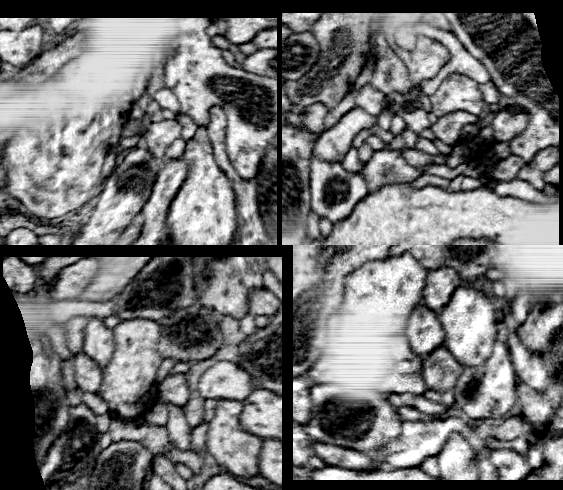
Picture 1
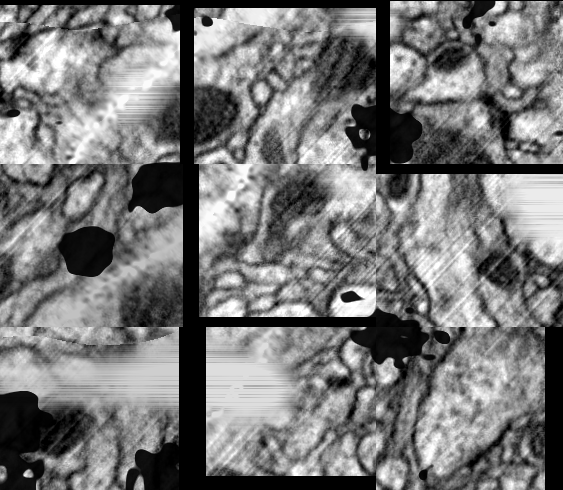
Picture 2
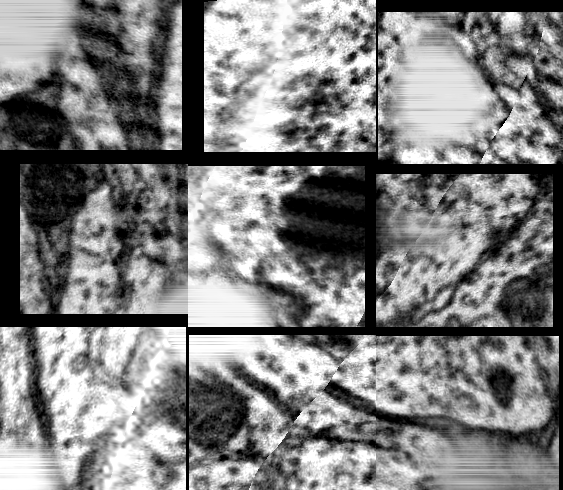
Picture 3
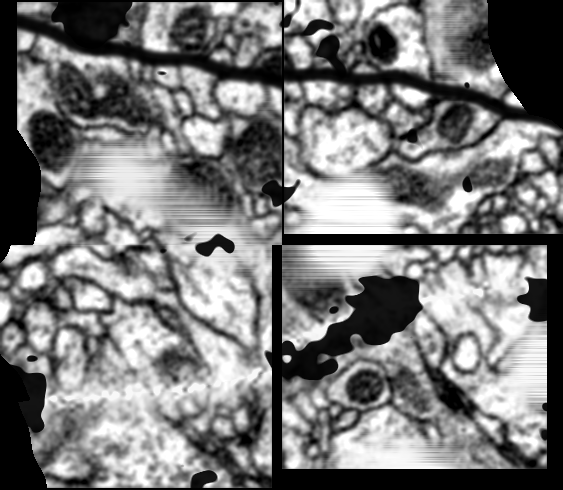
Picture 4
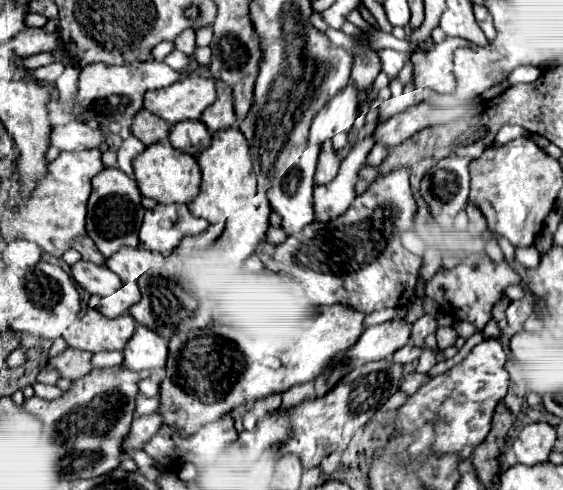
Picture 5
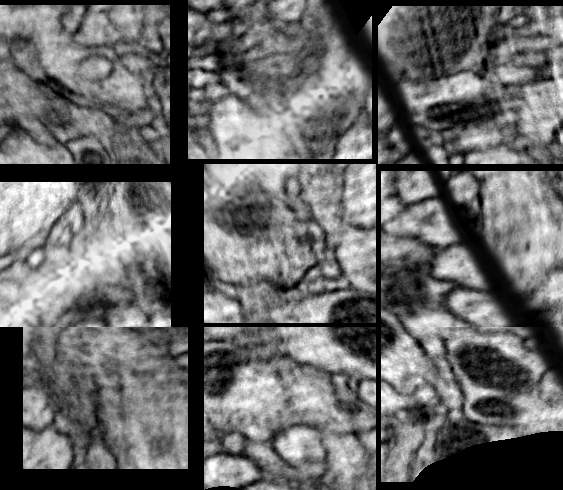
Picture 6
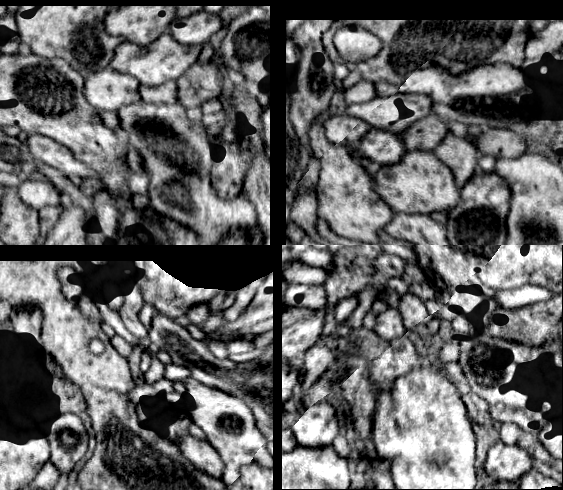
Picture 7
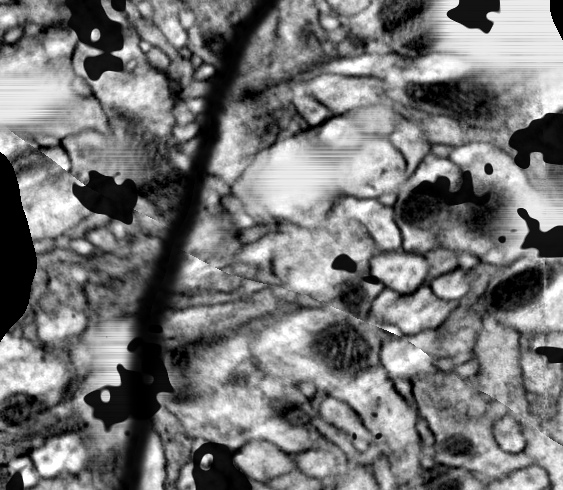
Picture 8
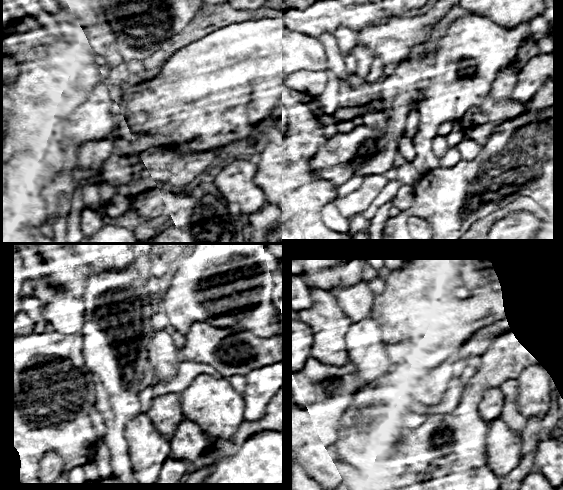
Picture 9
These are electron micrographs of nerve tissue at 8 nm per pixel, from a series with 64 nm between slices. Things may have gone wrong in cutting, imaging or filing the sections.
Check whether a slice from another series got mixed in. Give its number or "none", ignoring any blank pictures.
3

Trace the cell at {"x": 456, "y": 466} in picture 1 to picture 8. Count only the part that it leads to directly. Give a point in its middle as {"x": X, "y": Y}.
{"x": 438, "y": 131}

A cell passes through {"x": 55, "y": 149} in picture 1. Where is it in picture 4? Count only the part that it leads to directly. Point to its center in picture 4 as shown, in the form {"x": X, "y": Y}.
{"x": 137, "y": 455}

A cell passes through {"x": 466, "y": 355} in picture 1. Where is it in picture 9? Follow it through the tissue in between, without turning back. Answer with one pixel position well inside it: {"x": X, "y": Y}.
{"x": 149, "y": 451}

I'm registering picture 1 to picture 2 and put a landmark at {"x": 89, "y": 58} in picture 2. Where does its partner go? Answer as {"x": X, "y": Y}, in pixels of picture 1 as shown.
{"x": 204, "y": 99}

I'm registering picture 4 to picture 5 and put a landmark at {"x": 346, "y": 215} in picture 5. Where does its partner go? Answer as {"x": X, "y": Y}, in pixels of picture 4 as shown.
{"x": 355, "y": 287}

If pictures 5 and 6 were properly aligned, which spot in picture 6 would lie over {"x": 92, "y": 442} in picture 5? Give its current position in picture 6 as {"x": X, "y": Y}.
{"x": 487, "y": 391}

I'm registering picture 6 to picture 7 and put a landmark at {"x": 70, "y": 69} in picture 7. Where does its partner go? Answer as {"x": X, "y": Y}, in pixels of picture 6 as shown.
{"x": 386, "y": 314}

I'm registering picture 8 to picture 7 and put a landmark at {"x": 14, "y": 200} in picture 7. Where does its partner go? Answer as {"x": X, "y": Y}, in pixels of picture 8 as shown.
{"x": 297, "y": 468}

